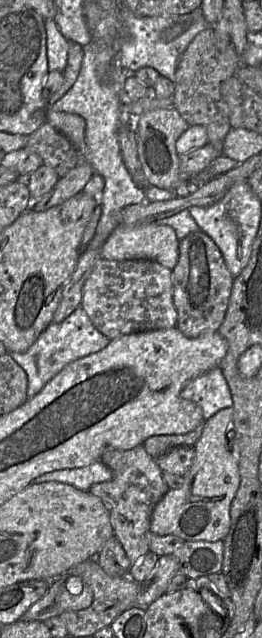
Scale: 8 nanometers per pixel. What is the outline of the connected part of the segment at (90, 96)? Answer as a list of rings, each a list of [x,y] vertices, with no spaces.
[[[91,41],[88,45],[83,46],[83,51],[84,58],[75,83],[58,101],[49,106],[55,111],[79,115],[86,122],[85,147],[81,160],[89,163],[95,174],[101,175],[105,181],[103,191],[99,196],[102,215],[95,235],[87,247],[102,247],[111,233],[119,226],[118,212],[126,206],[143,203],[148,198],[145,190],[134,183],[127,170],[117,138],[120,124],[128,118],[135,118],[127,117],[124,114],[119,98],[127,75],[130,73],[119,65],[111,81],[105,83],[96,74],[96,43]]]

